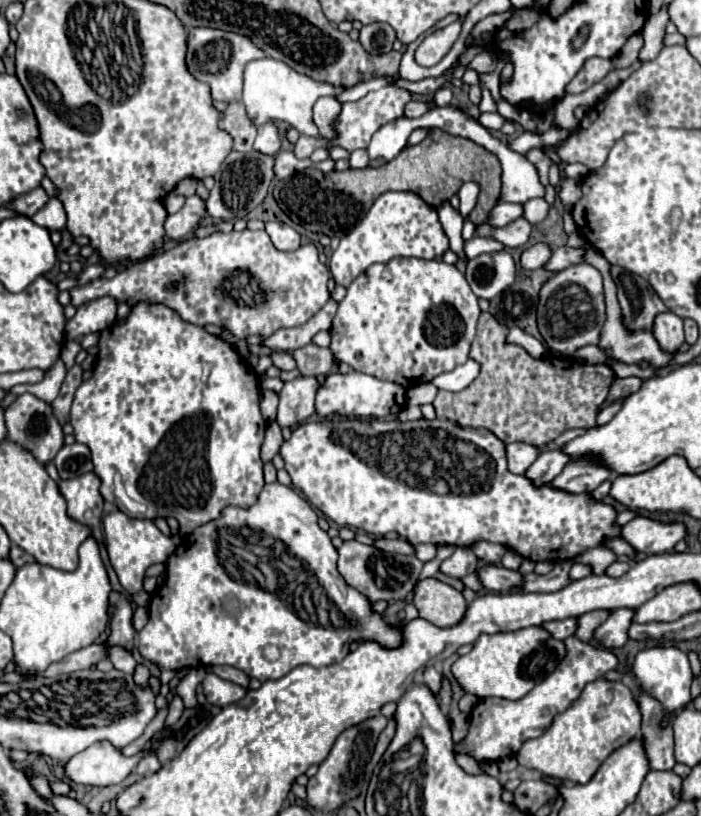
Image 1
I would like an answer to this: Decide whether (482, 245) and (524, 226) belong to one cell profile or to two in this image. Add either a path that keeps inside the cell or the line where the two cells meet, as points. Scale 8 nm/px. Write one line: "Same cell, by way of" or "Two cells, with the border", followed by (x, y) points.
Two cells, with the border (475, 235), (484, 238), (494, 238), (494, 240), (499, 240), (500, 242), (502, 242), (502, 244), (504, 244), (504, 246), (507, 247)

